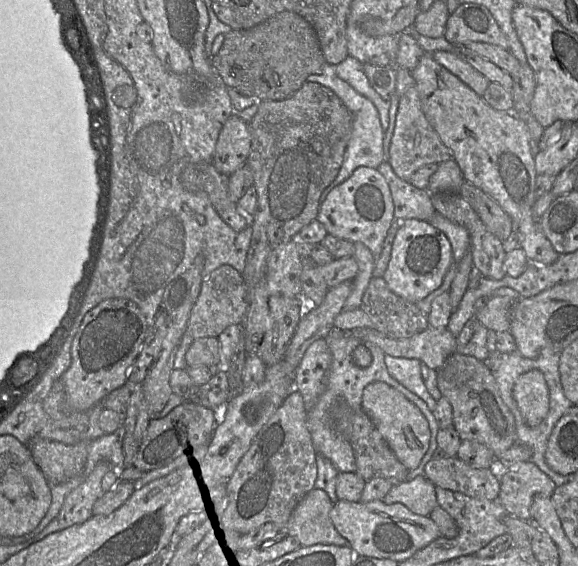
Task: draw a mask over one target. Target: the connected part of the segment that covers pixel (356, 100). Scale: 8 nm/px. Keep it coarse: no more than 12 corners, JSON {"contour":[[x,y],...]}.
{"contour":[[325,63],[309,82],[330,88],[353,116],[344,161],[329,192],[358,167],[377,169],[384,131],[375,105]]}

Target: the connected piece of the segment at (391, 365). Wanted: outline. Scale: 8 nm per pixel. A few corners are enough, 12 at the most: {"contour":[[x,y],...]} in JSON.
{"contour":[[385,355],[395,380],[430,410],[437,402],[425,387],[420,360]]}

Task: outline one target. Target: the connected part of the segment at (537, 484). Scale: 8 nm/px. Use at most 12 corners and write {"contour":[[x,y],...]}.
{"contour":[[531,461],[497,470],[499,502],[531,521],[535,496],[556,485]]}

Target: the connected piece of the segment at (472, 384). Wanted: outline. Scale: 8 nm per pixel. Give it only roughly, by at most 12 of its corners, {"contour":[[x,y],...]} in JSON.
{"contour":[[454,352],[437,370],[461,440],[495,458],[514,415],[483,361]]}

